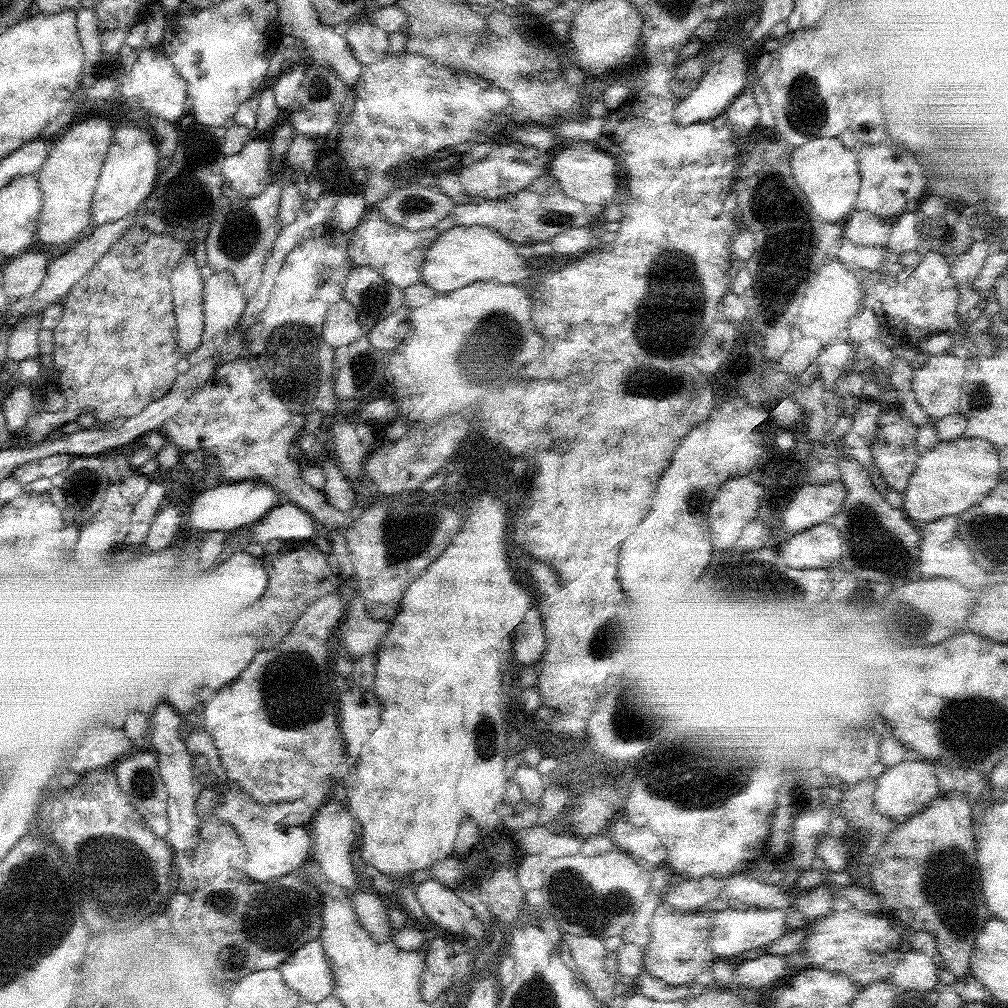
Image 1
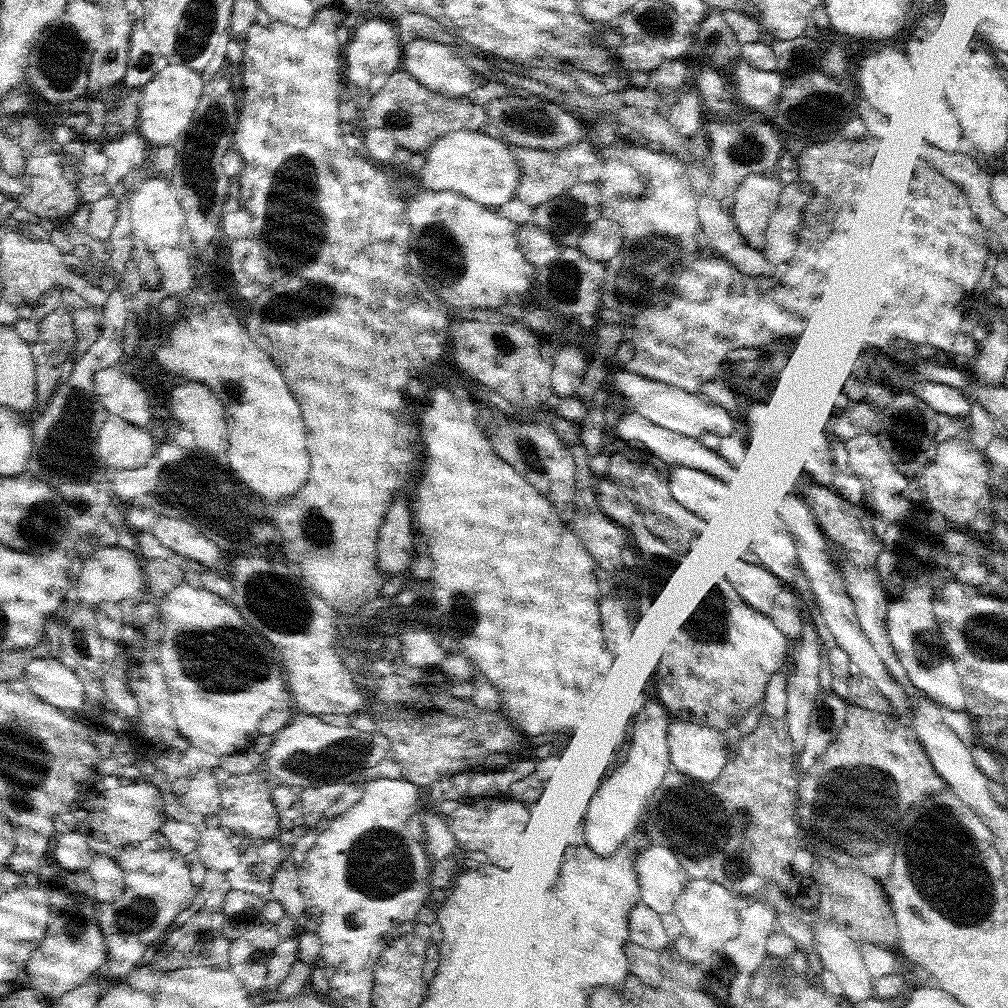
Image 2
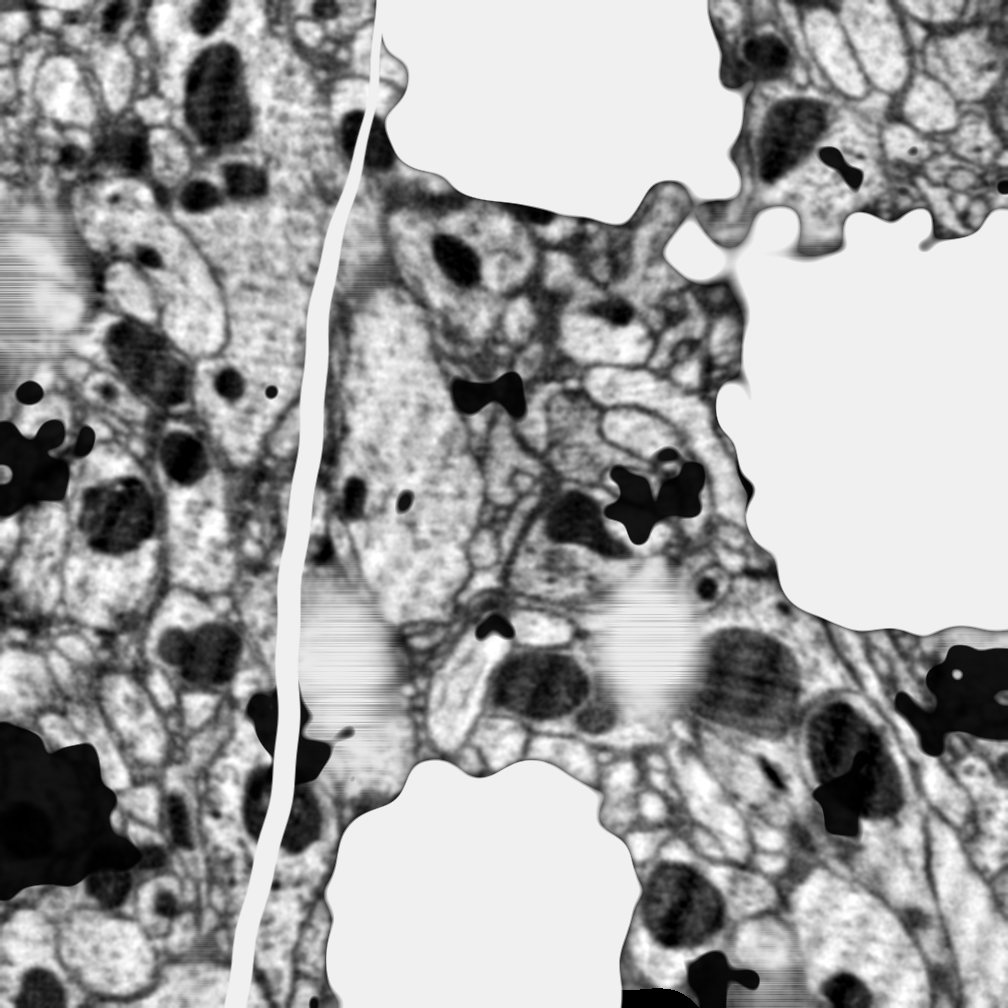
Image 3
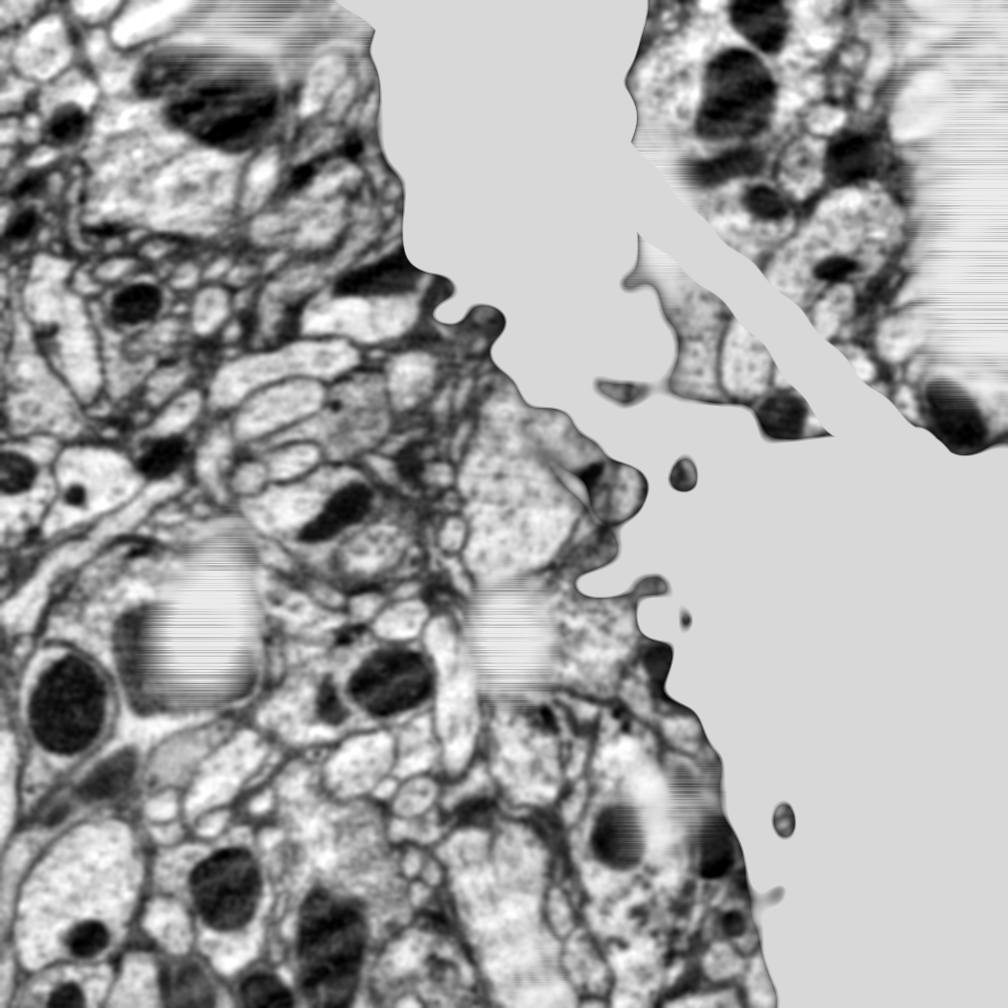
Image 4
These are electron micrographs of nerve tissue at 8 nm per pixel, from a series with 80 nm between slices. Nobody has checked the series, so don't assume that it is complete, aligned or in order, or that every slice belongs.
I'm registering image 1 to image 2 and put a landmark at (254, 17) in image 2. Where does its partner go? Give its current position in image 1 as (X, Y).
(732, 114)

